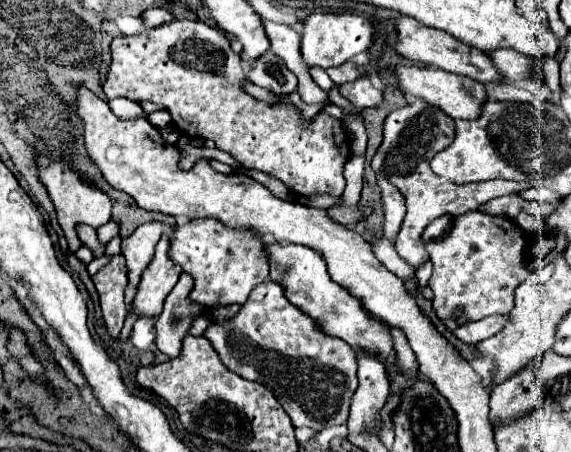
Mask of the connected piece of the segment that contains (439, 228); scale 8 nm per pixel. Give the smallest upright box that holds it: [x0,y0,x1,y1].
[423,215,453,243]

